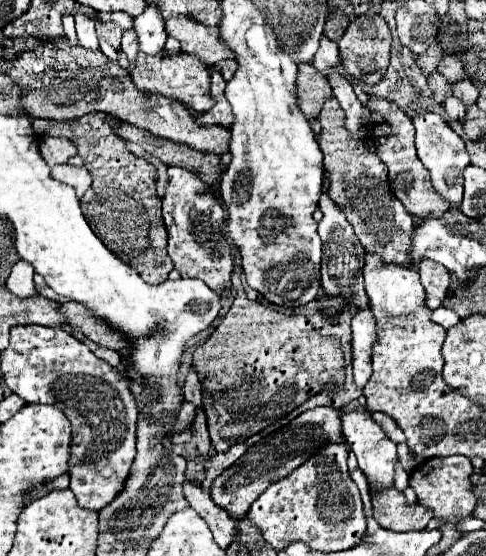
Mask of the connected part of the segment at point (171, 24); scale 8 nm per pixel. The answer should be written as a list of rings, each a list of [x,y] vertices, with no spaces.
[[[181,16],[181,18],[169,18],[165,22],[165,30],[169,36],[181,42],[181,52],[197,56],[209,68],[219,60],[233,58],[233,52],[229,52],[227,46],[221,46],[217,26],[209,28],[195,22],[189,16]]]

